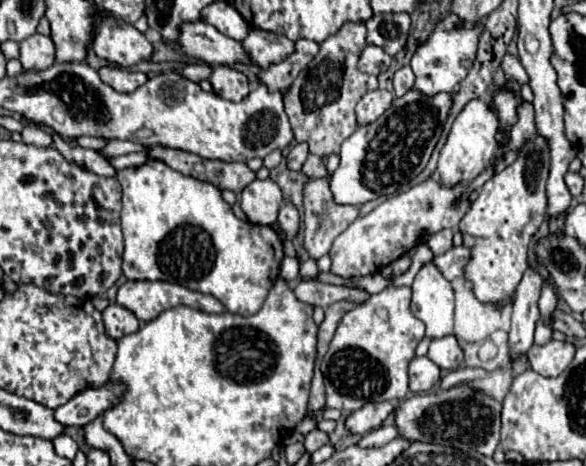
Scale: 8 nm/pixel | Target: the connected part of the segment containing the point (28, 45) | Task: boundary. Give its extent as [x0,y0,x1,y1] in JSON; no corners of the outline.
[21,34,55,72]

